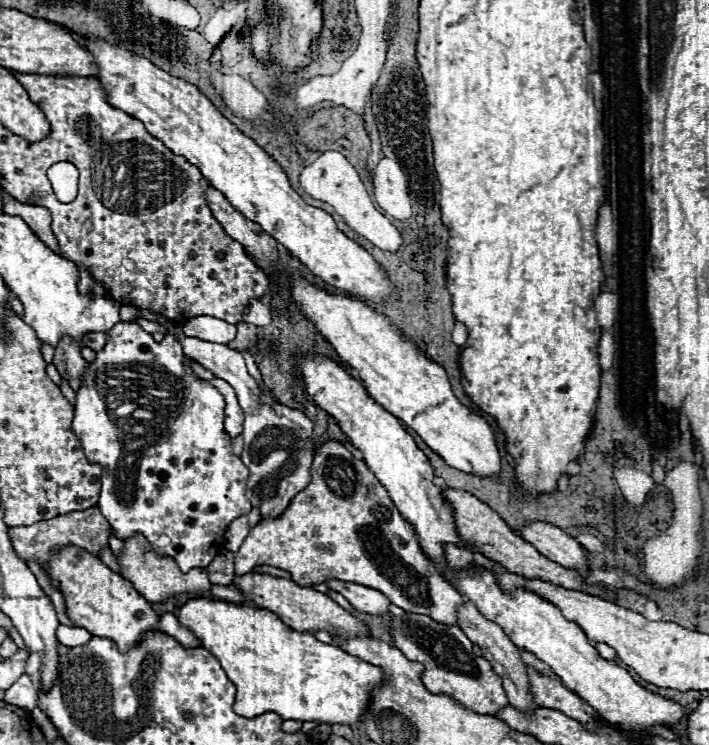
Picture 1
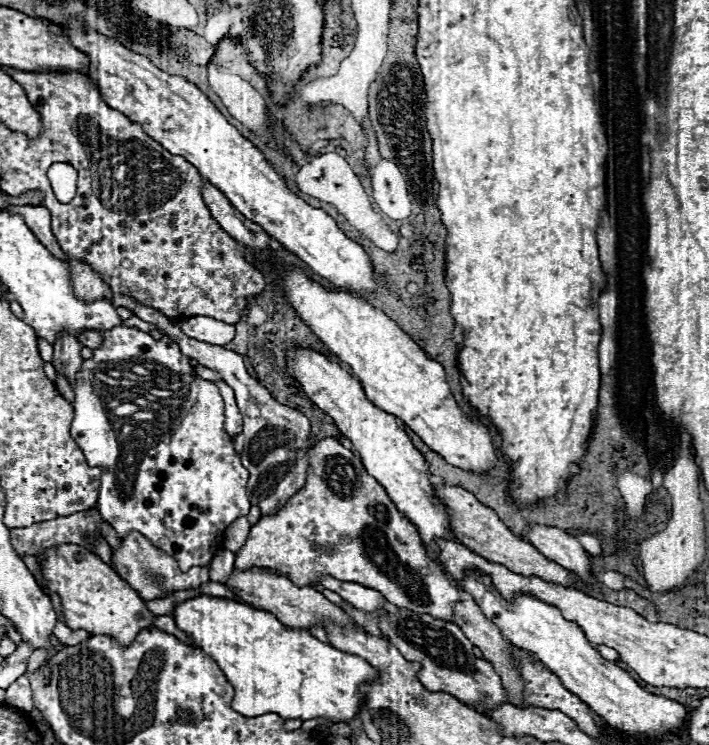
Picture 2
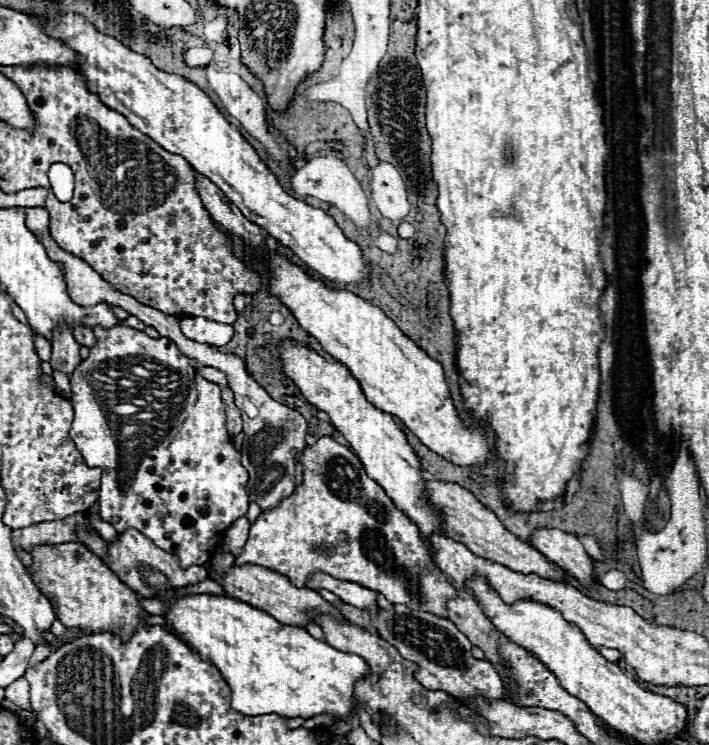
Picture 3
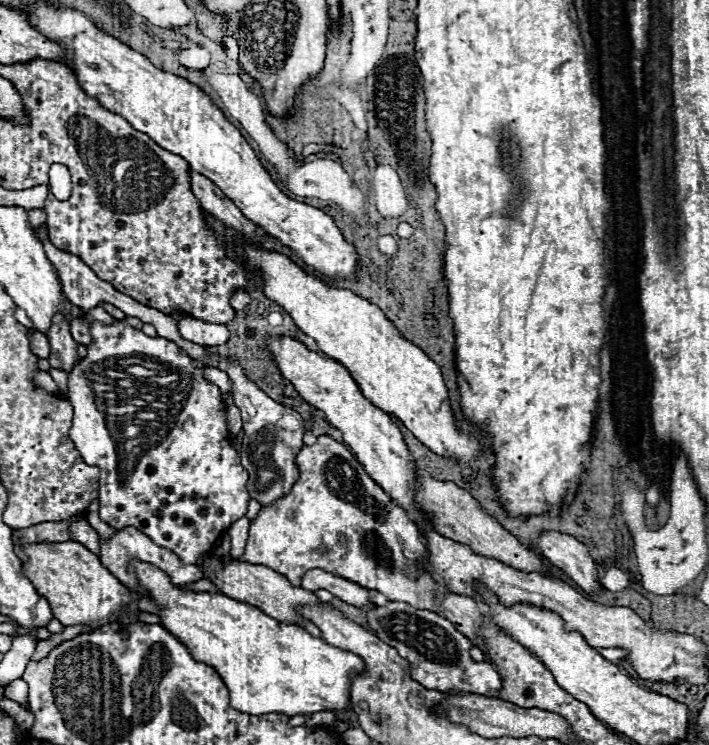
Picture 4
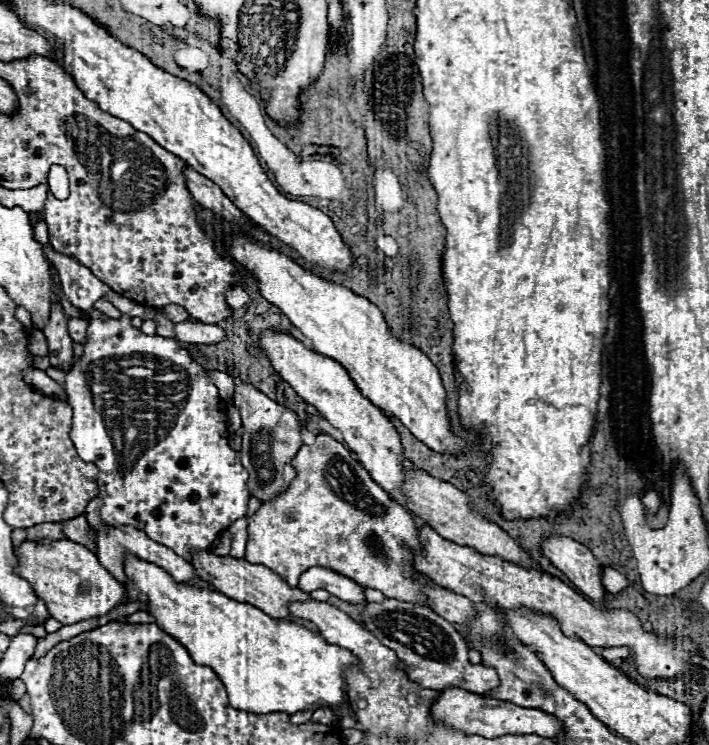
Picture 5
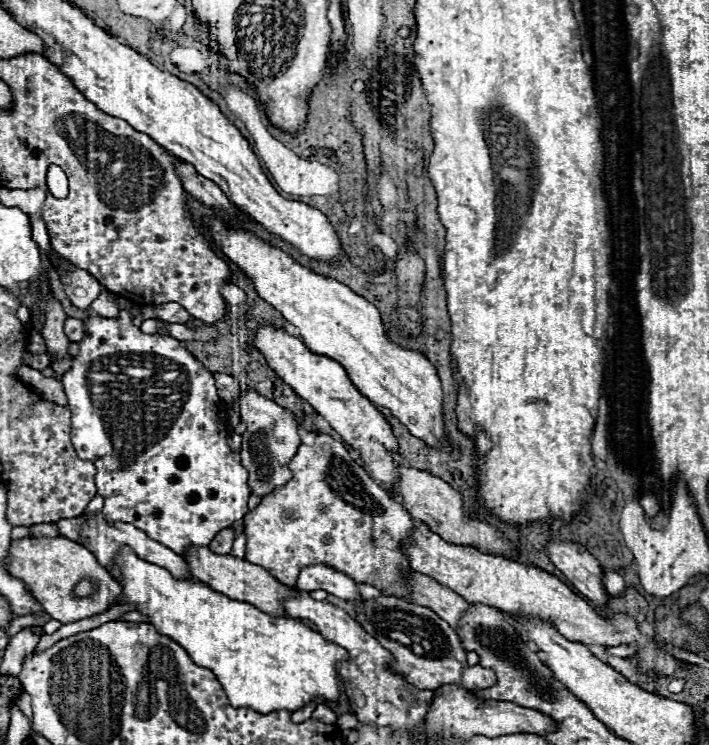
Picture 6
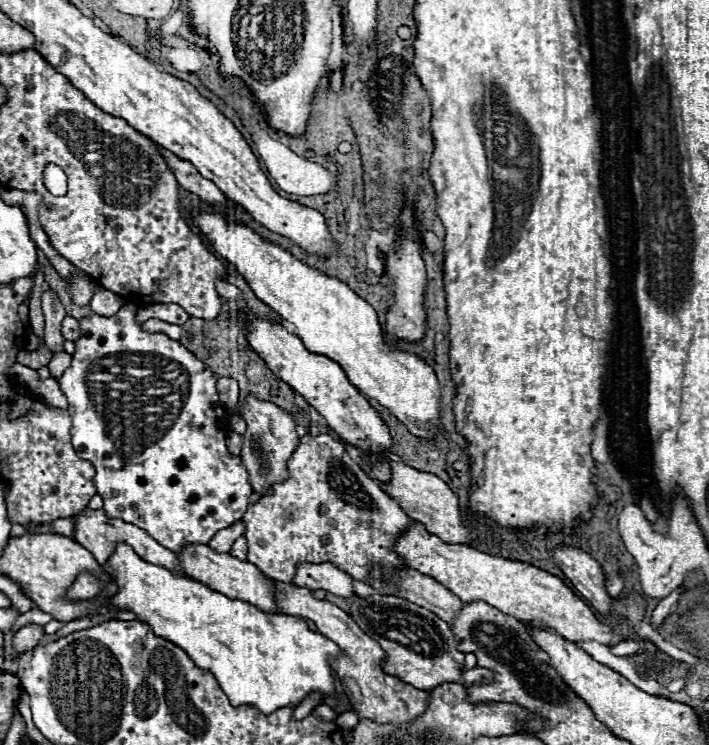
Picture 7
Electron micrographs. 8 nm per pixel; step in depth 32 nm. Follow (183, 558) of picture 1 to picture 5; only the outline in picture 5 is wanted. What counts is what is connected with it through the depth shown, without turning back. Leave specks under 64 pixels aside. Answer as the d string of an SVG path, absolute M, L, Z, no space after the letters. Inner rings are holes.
M122 314L122 318L110 318L110 320L100 320L100 318L92 318L88 320L88 330L86 330L86 344L82 344L84 354L78 356L72 364L72 368L66 372L66 394L68 394L68 404L72 406L72 430L70 430L70 438L78 450L78 456L84 462L92 462L98 466L100 474L96 478L98 484L98 494L104 500L104 506L100 510L100 518L106 520L108 526L122 526L122 524L130 524L142 532L146 532L154 542L158 544L166 544L166 548L172 548L174 552L178 552L178 556L182 556L184 560L192 558L192 552L198 550L206 550L210 548L210 544L214 542L214 538L226 530L232 522L236 522L238 518L246 516L248 510L248 472L242 468L240 464L240 454L234 452L228 446L228 426L226 426L226 406L222 402L222 398L218 396L218 388L214 386L214 382L210 380L208 372L174 340L174 338L164 338L164 336L148 336L144 332L140 332L138 328L134 328L130 324L130 316ZM122 358L136 358L136 366L144 366L144 368L152 368L156 374L152 374L150 378L134 378L128 376L126 372L122 372L120 360Z

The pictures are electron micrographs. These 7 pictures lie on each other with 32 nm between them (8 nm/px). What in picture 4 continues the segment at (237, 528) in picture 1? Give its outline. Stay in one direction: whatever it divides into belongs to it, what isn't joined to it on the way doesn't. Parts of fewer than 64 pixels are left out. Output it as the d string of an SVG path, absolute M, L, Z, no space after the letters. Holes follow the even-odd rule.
M244 516L226 530L230 534L230 542L232 542L232 550L230 550L232 558L240 558L244 552L244 546L248 540L248 524L250 524L250 520Z

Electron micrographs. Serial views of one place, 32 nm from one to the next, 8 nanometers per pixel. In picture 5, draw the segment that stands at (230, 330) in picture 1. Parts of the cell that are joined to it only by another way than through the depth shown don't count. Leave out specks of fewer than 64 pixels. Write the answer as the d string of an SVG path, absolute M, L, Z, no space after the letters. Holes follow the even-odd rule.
M178 322L174 324L174 336L180 342L190 344L216 344L224 340L224 330L216 324L202 324L202 322Z

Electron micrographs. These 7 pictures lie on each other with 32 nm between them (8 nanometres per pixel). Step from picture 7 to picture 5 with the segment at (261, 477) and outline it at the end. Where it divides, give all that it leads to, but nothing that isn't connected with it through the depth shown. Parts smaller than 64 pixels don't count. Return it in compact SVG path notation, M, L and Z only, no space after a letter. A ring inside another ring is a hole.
M230 372L230 376L236 380L234 404L240 408L242 424L246 428L246 432L242 436L240 454L242 454L242 466L250 472L248 490L252 496L256 496L264 502L264 500L270 500L272 496L276 496L278 492L286 490L288 484L296 478L296 472L294 472L294 468L290 468L290 462L296 456L298 448L302 446L302 440L300 440L302 422L298 420L296 412L266 398L254 386L240 382L236 372Z

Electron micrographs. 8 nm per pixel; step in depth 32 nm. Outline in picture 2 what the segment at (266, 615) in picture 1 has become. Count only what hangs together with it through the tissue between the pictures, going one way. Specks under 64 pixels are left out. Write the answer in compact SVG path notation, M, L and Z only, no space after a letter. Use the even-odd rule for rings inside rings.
M202 594L176 604L170 616L174 618L178 630L192 640L194 648L200 648L206 656L216 660L228 682L234 686L232 708L242 716L262 716L274 712L284 720L328 718L332 722L350 722L362 704L358 684L378 676L378 672L364 658L340 652L330 644L316 640L308 630L284 626L274 614L252 608L244 602Z

